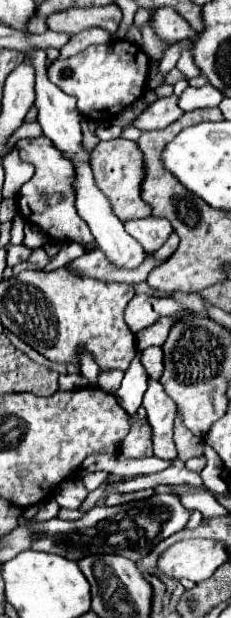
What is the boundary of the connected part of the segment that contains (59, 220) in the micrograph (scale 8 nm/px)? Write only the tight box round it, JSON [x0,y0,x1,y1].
[17,136,93,244]

